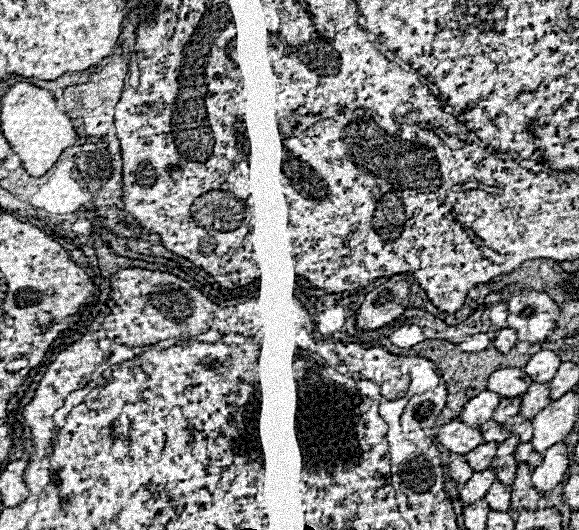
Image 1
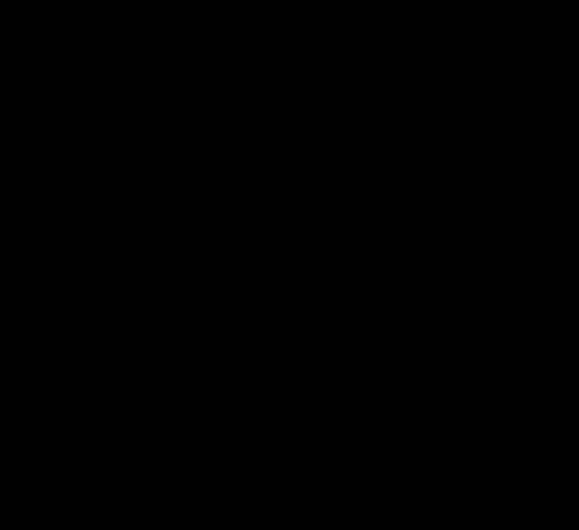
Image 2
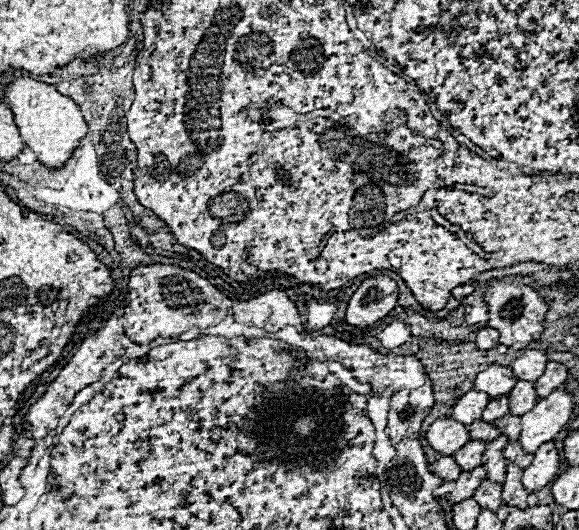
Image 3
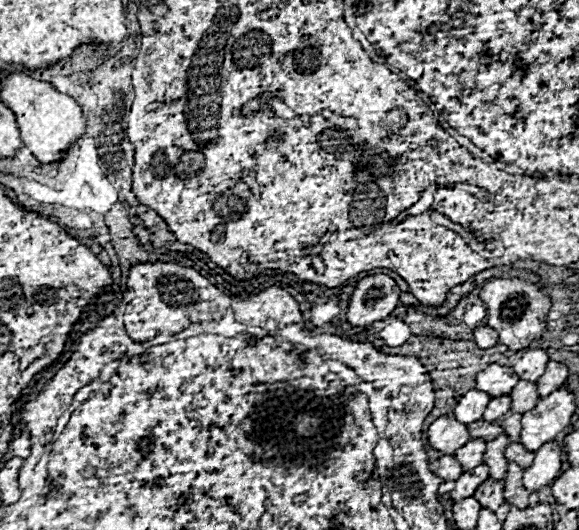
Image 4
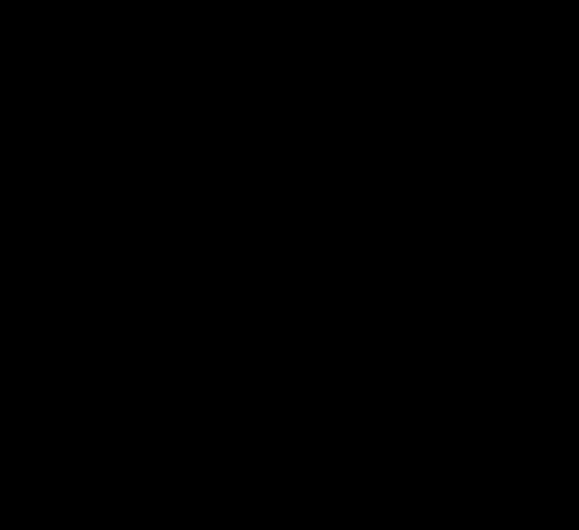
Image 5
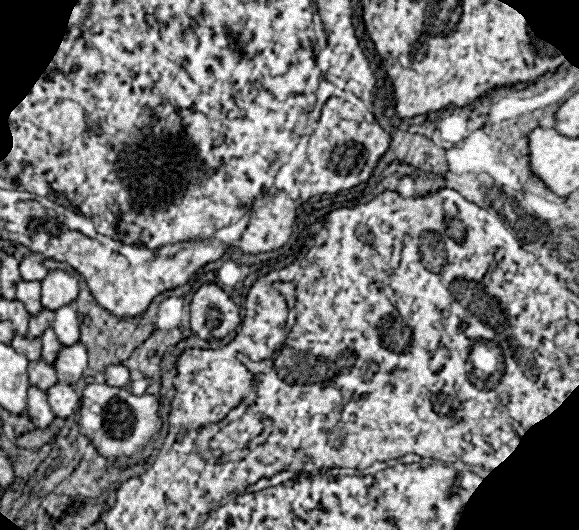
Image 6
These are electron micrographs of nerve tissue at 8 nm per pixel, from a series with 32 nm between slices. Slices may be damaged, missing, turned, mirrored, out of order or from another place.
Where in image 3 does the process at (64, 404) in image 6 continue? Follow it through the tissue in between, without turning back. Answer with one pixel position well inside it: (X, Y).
(530, 367)

